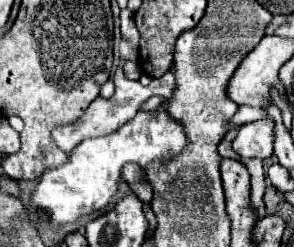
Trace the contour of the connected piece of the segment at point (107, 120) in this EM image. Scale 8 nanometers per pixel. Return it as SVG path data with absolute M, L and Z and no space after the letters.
M125 38L121 40L121 62L115 70L115 94L113 98L103 98L99 96L87 110L85 114L75 122L75 124L69 124L69 126L61 126L61 128L55 128L53 130L53 140L55 144L63 150L63 152L71 152L75 146L79 146L79 142L87 140L87 138L97 138L97 136L103 136L103 134L113 134L115 130L119 130L119 126L123 126L123 122L131 120L137 112L139 112L139 106L151 98L151 96L161 96L161 98L171 98L171 94L175 92L175 72L169 70L167 74L161 76L161 80L153 80L149 86L141 86L139 82L133 82L133 80L127 80L125 74L123 74L123 62L125 60L137 60L139 54L137 50L133 48L131 42L127 42Z

